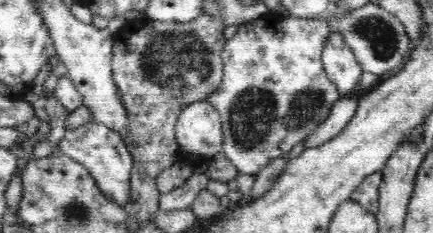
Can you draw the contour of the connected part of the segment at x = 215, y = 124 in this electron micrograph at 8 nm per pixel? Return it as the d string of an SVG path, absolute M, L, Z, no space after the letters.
M208 101L186 105L178 115L175 126L175 137L179 148L186 156L206 156L212 158L216 152L222 152L223 126L220 124L220 113Z

